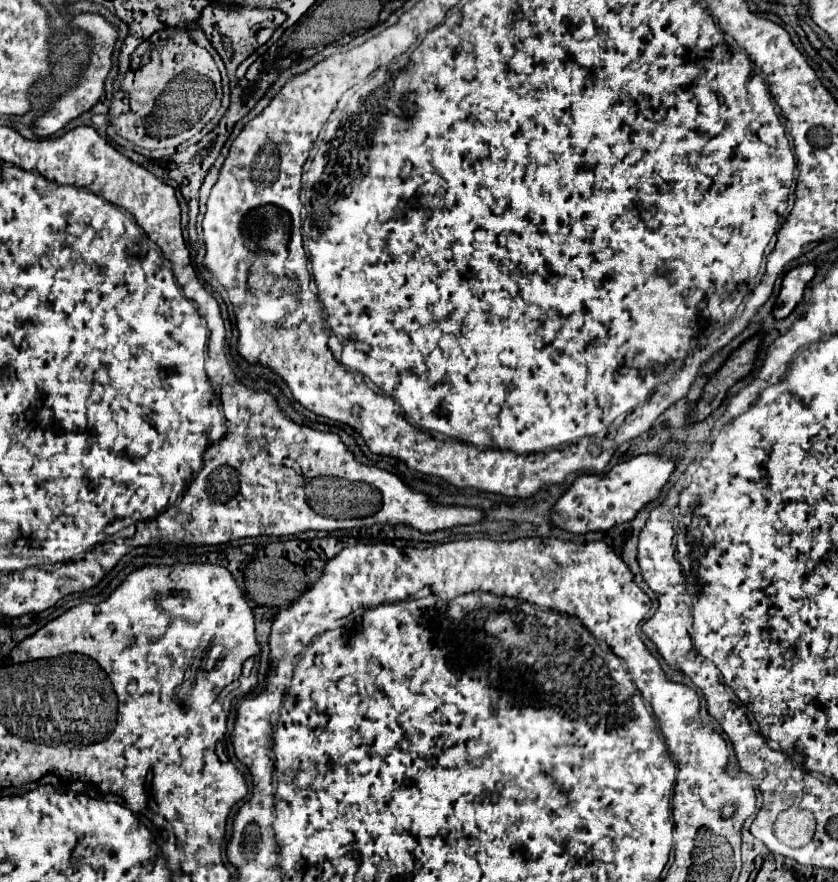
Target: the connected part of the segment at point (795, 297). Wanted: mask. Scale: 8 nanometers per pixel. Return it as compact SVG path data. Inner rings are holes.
M815 264L797 266L797 268L793 268L785 274L779 296L777 296L777 302L775 302L773 312L771 312L775 320L787 318L793 312L797 302L803 298L803 288L813 278L813 274L815 274Z

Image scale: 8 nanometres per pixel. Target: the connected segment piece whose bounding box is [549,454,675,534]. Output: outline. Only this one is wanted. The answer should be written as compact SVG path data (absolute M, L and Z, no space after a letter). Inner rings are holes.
M645 454L617 464L605 474L583 474L555 502L549 512L549 520L553 526L571 534L609 530L615 524L629 522L645 504L659 496L659 490L667 484L673 470L675 458Z

